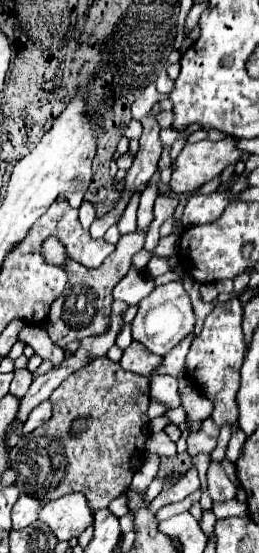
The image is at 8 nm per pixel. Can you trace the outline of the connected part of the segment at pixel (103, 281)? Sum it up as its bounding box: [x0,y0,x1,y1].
[43,231,145,347]

